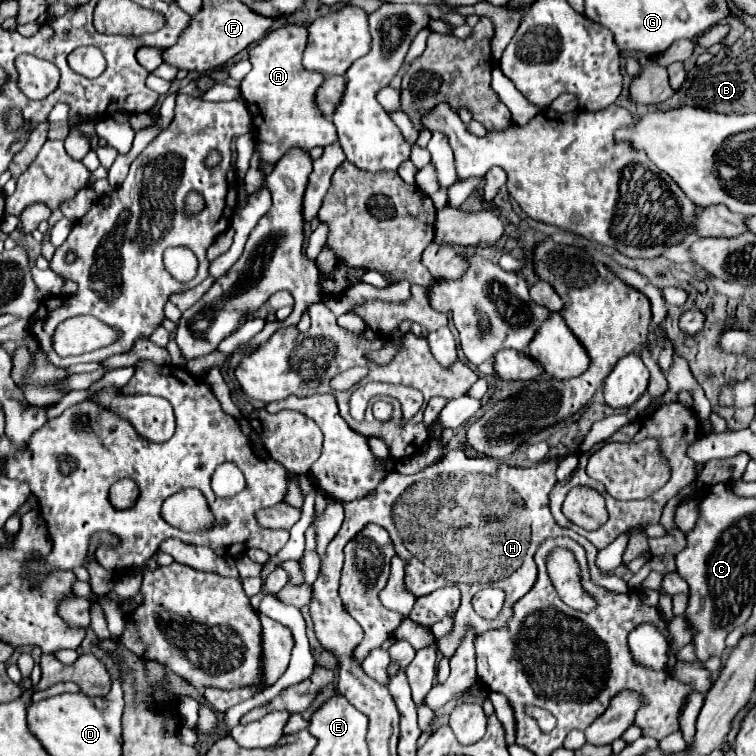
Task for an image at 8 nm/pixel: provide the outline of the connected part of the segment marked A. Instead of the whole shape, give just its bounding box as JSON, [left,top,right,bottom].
[240,26,336,163]

